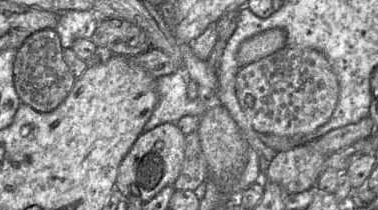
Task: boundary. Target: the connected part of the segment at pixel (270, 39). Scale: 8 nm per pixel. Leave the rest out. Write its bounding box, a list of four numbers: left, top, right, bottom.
[237,28,286,68]

